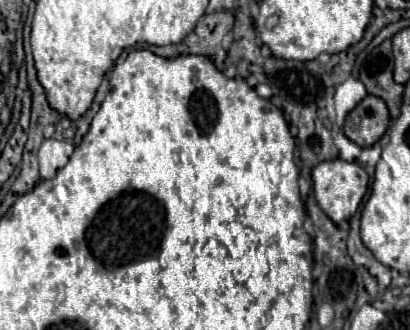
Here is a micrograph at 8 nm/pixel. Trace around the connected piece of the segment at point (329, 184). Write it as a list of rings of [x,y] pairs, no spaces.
[[[334,159],[334,161],[324,161],[314,167],[312,171],[312,181],[314,181],[314,197],[320,205],[320,209],[334,221],[340,223],[344,219],[350,219],[362,197],[368,191],[368,175],[358,163],[348,163],[344,159]]]

